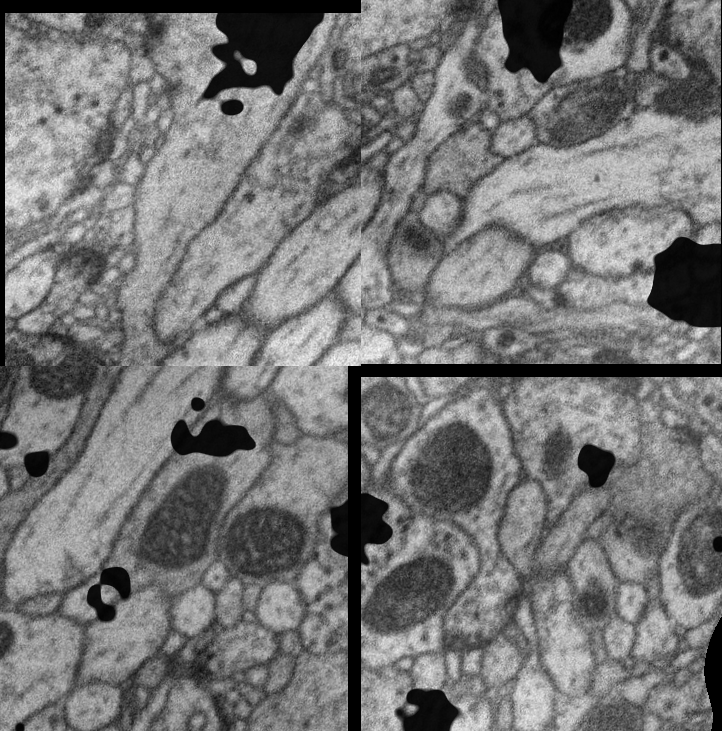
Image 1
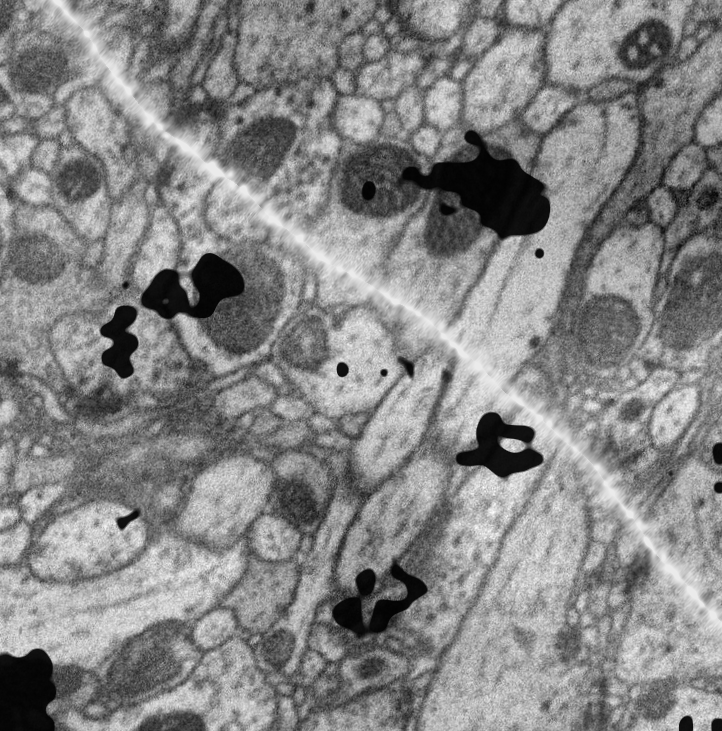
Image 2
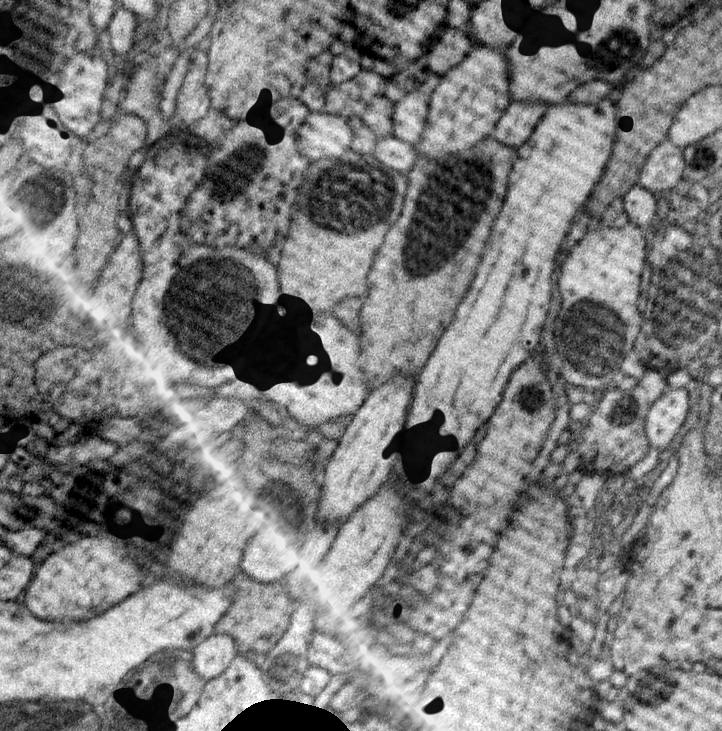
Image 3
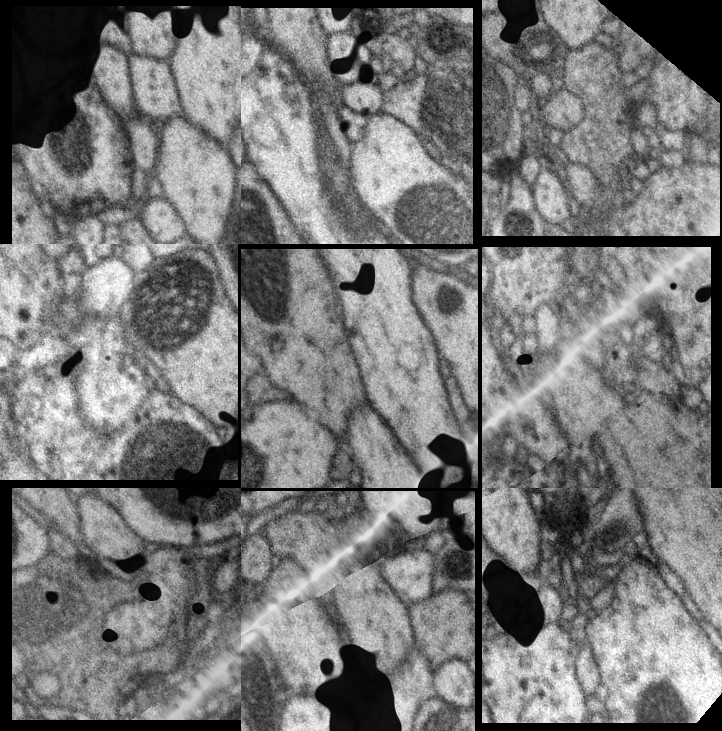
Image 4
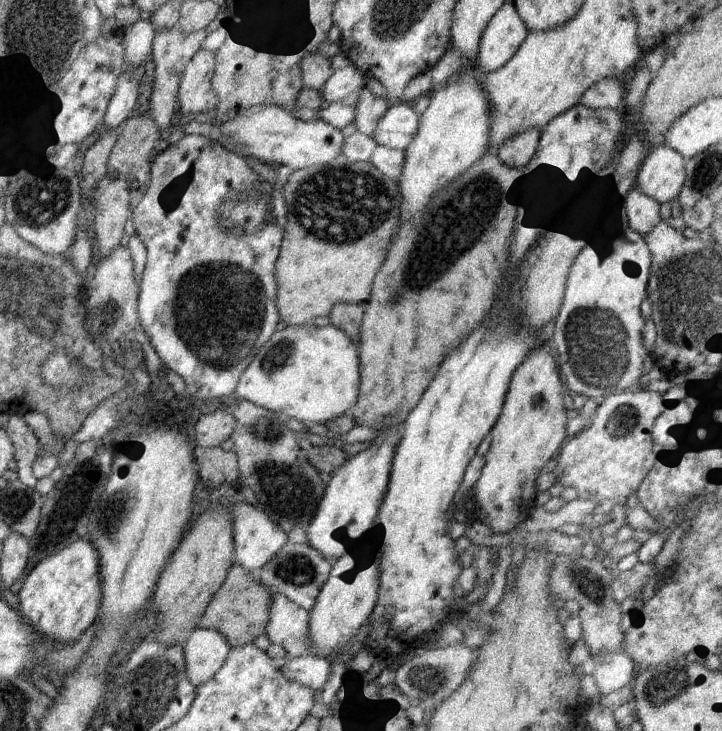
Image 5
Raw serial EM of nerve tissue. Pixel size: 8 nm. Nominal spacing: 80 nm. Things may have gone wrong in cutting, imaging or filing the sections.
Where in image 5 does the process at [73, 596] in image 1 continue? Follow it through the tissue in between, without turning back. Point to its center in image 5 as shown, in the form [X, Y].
[517, 151]

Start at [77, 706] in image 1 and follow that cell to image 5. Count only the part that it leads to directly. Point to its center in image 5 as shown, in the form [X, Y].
[502, 39]

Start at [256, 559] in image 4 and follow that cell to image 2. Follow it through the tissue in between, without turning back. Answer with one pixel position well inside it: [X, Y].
[234, 402]

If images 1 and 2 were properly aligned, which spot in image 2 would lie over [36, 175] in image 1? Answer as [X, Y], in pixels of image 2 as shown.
[680, 527]

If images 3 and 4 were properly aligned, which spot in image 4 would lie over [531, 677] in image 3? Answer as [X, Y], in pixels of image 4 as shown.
[688, 451]

